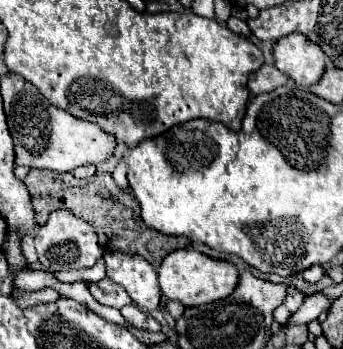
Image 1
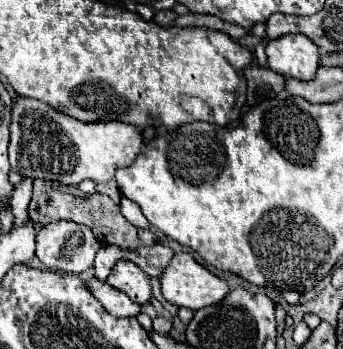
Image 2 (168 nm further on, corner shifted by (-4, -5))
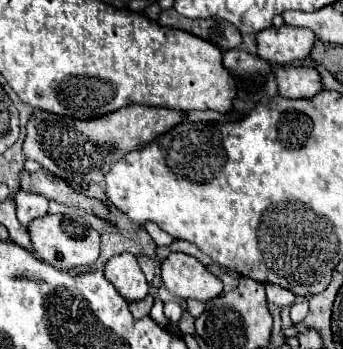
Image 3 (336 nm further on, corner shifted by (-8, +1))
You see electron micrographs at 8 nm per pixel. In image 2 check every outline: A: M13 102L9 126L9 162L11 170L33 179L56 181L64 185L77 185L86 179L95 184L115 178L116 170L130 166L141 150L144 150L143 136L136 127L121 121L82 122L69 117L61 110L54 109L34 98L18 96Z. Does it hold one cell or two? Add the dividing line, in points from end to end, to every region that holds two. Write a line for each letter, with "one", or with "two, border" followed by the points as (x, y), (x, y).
A: one

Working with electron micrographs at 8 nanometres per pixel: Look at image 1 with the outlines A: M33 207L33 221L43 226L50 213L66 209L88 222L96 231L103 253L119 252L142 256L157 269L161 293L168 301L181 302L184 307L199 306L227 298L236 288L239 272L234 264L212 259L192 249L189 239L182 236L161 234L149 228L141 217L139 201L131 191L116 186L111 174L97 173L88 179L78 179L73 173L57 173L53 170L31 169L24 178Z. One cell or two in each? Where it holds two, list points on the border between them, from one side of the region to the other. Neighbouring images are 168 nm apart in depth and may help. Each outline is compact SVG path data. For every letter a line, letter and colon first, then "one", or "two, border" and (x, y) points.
A: two, border (189, 246), (179, 247), (168, 253), (160, 261), (158, 269)

